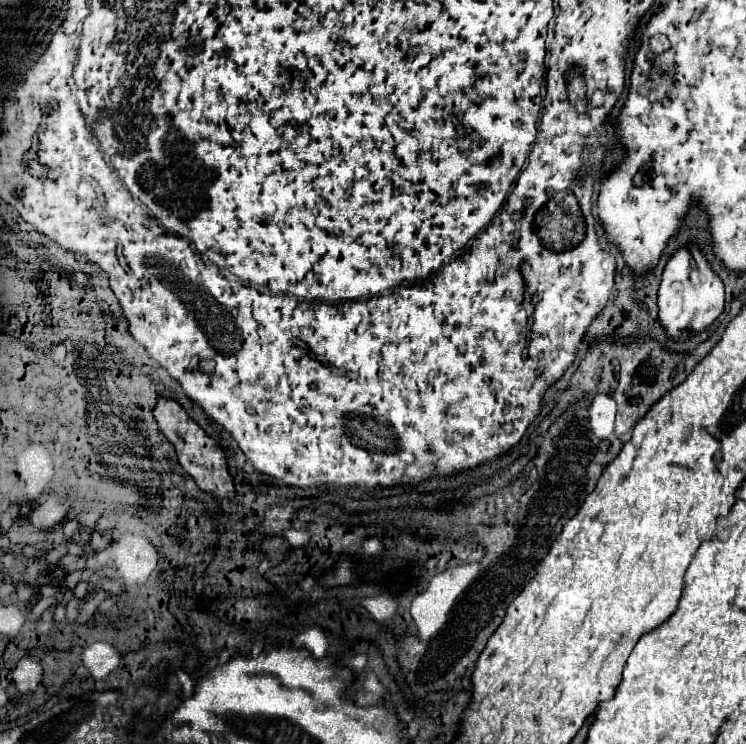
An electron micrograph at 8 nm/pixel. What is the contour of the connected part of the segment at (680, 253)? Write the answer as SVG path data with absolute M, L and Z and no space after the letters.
M696 245L678 249L664 267L662 283L658 289L658 321L672 341L680 339L682 331L702 333L724 311L724 285L710 269L708 261Z

